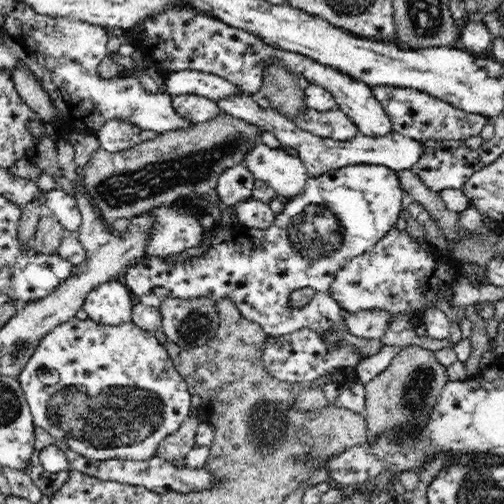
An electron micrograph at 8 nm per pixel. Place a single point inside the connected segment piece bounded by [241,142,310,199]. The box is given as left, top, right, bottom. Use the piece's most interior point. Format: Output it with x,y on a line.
286,174

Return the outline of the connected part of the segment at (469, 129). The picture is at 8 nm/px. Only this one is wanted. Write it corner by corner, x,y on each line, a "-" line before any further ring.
373,87
375,97
387,112
394,131
416,140
466,140
479,135
491,120
484,115
461,111
443,100
413,88

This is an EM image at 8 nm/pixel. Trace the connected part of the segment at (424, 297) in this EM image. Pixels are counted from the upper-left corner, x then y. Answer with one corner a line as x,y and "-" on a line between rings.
394,227
384,239
380,240
371,250
360,254
344,263
344,266
336,272
330,286
331,296
344,311
355,314
359,311
372,311
378,309
386,311
390,315
404,314
410,315
411,322
423,322
427,307
438,309
438,294
440,292
449,293
449,301
452,295
452,286
460,276
467,273
467,269
453,257
445,258
441,252
430,244
420,244
416,242
406,230
397,230

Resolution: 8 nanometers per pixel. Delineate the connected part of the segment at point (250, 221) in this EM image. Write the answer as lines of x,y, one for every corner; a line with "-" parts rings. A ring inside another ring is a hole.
253,197
240,201
234,205
236,218
242,227
250,227
256,231
266,231
275,223
277,208
275,205
266,204

